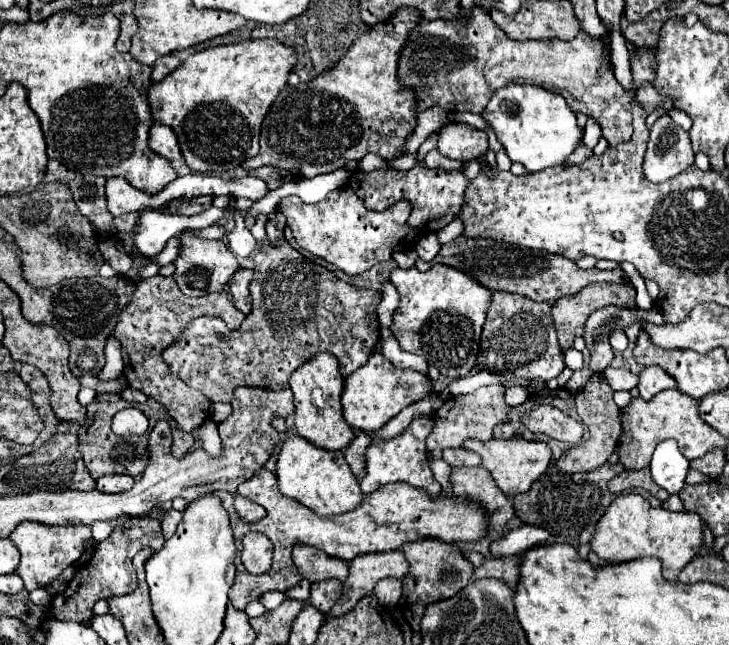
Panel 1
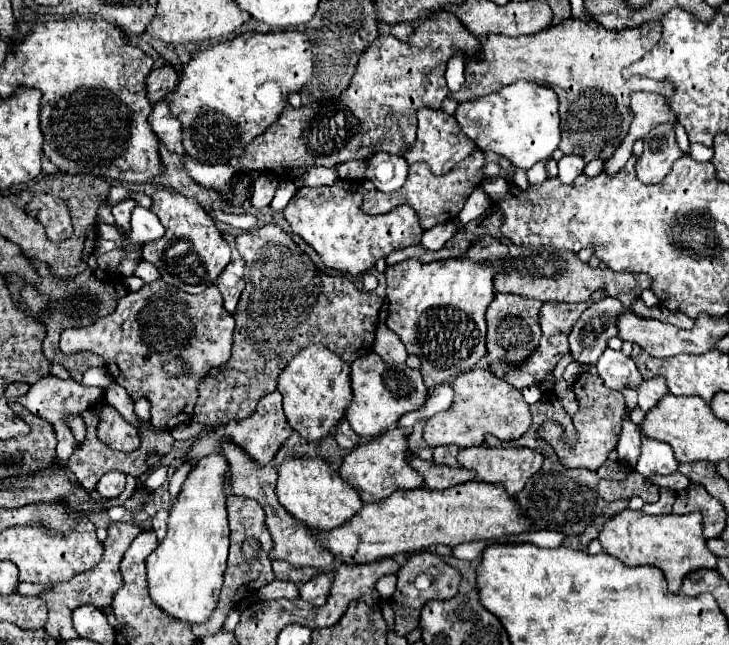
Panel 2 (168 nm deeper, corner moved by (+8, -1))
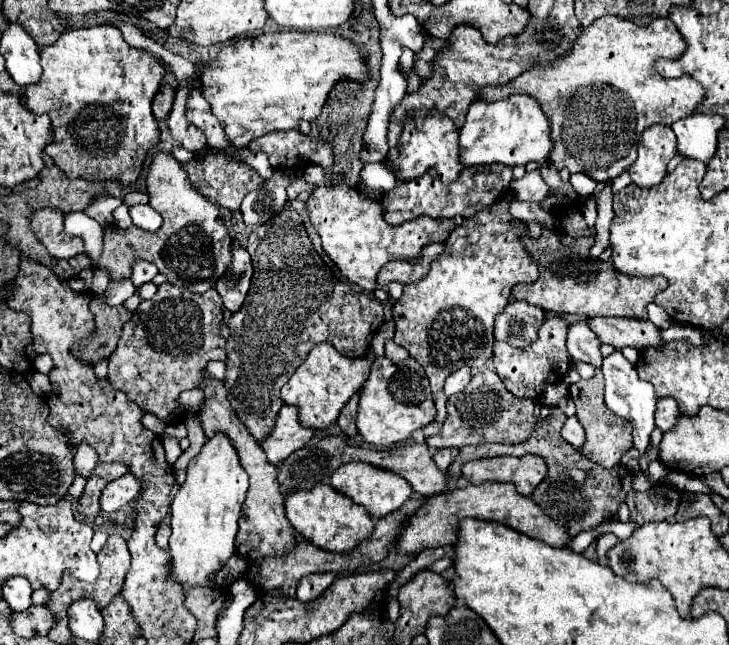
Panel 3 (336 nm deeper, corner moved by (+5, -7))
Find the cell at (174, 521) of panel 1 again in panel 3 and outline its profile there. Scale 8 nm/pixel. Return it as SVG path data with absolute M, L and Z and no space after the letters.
M158 524L158 532L156 532L156 544L162 550L168 550L168 538L170 538L170 526L168 524Z

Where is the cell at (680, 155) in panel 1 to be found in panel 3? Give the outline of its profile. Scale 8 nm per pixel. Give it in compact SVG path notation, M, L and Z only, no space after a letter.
M650 126L638 144L638 160L630 168L630 178L640 188L658 186L666 176L668 162L676 156L676 136L670 126Z

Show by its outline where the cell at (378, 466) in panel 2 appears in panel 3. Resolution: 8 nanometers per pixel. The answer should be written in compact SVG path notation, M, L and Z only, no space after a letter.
M366 462L344 464L330 478L330 486L336 492L340 492L340 494L348 496L350 500L354 500L356 504L364 506L372 518L382 518L382 516L398 510L406 500L412 498L412 488L410 488L410 484L406 484L406 480L402 480L402 476L398 476L394 472L374 468L372 464L366 464Z

